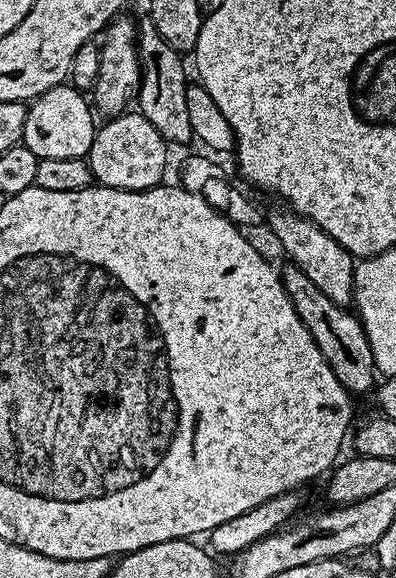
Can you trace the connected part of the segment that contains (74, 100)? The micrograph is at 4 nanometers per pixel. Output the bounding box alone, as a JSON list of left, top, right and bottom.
[22,85,98,159]

